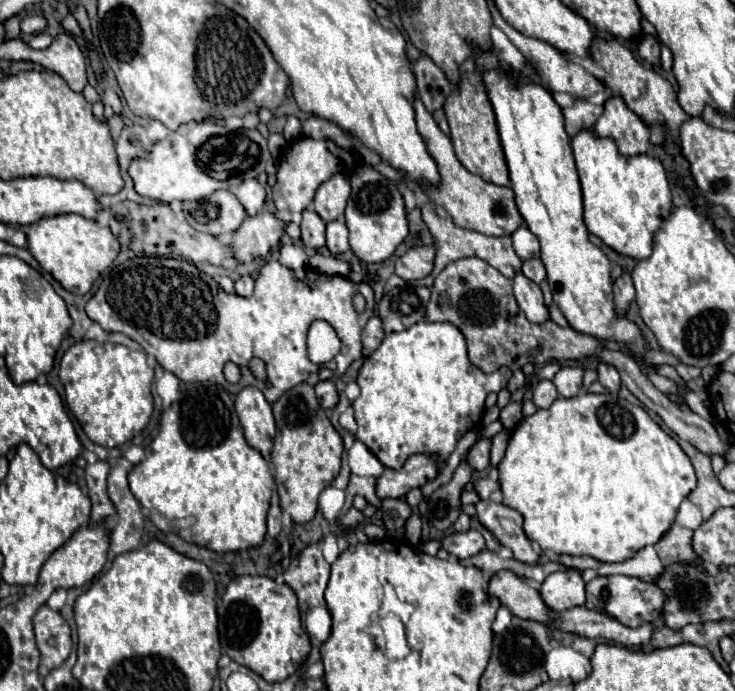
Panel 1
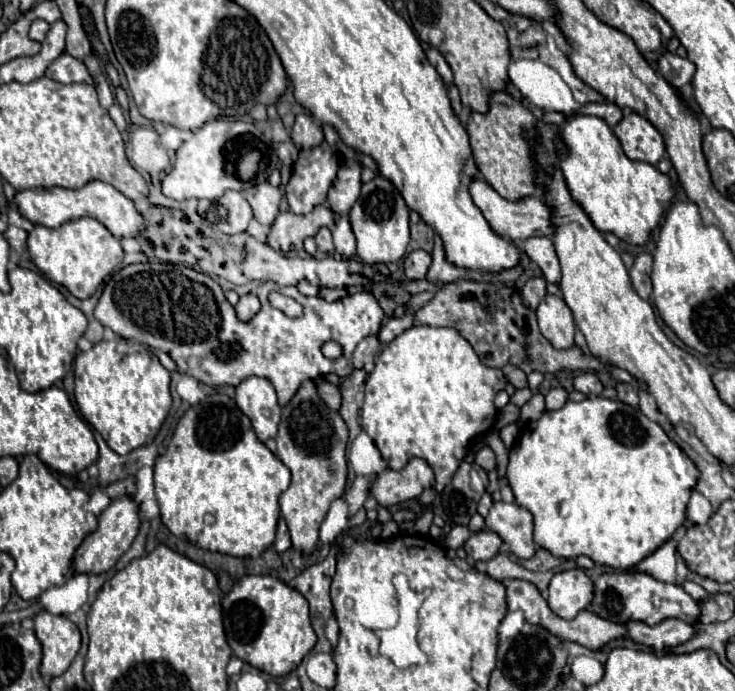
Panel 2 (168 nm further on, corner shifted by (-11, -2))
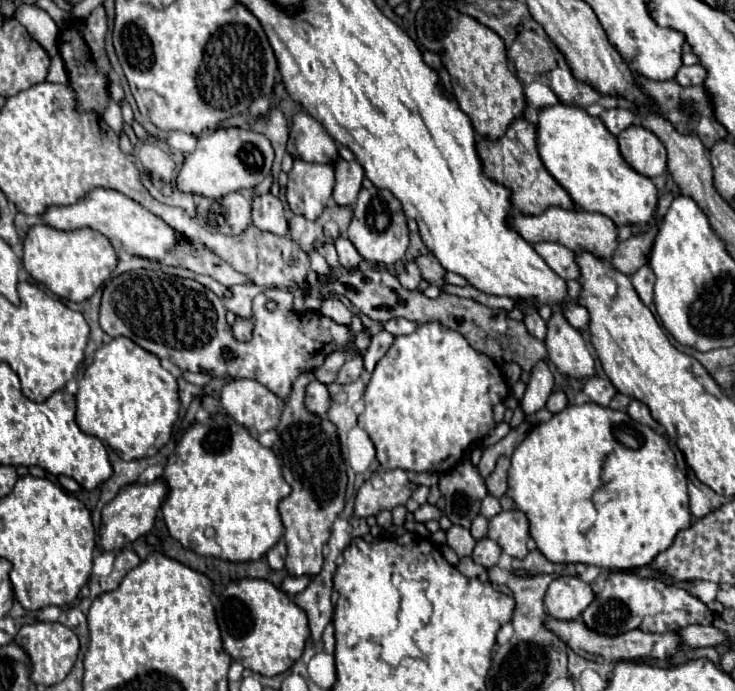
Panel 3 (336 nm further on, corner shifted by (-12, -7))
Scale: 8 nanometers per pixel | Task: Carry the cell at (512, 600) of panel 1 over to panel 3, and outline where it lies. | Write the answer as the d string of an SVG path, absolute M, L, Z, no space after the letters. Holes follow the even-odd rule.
M546 617L544 627L548 631L552 631L558 639L562 639L564 643L568 643L568 647L578 653L584 659L596 661L596 663L612 663L612 661L622 661L622 659L640 659L640 657L652 657L652 659L664 659L672 653L676 653L676 649L680 647L678 635L676 633L646 633L640 629L628 631L628 633L620 633L620 635L602 635L590 627L586 627L586 623L582 619L574 619L574 621L554 621L552 617Z

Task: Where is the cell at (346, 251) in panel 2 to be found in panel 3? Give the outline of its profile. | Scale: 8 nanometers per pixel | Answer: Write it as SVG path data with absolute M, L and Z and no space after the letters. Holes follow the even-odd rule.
M338 237L336 239L336 251L338 251L338 257L340 257L340 265L344 269L352 269L362 261L360 253L356 251L356 247L350 243L348 237Z

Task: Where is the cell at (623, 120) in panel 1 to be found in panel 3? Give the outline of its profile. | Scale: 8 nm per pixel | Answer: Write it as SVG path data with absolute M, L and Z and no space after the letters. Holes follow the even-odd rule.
M630 125L618 135L620 153L626 163L646 177L666 171L666 149L662 141L642 125Z

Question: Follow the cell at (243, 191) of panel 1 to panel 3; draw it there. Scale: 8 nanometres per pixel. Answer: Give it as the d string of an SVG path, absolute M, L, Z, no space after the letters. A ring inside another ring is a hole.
M270 191L264 195L252 197L252 223L260 231L270 231L274 235L286 235L288 223L284 217L284 207L278 197L274 197Z

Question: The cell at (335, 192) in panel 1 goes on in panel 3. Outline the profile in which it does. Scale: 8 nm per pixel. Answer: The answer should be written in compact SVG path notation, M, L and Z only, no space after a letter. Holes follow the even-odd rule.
M338 159L334 163L334 169L336 169L336 185L332 199L336 201L336 205L342 207L354 205L358 191L362 189L364 169L356 161L344 161L344 159Z

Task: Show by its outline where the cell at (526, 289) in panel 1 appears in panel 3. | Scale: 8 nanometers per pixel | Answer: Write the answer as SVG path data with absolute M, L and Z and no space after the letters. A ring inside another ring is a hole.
M554 309L548 319L544 343L548 349L548 359L558 367L560 373L578 379L596 375L594 357L588 351L582 333L568 323L566 315L560 309Z

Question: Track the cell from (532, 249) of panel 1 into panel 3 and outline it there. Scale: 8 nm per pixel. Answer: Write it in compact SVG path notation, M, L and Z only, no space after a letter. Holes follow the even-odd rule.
M536 243L534 251L556 271L562 279L576 279L578 277L578 267L574 263L574 253L568 251L560 243Z

